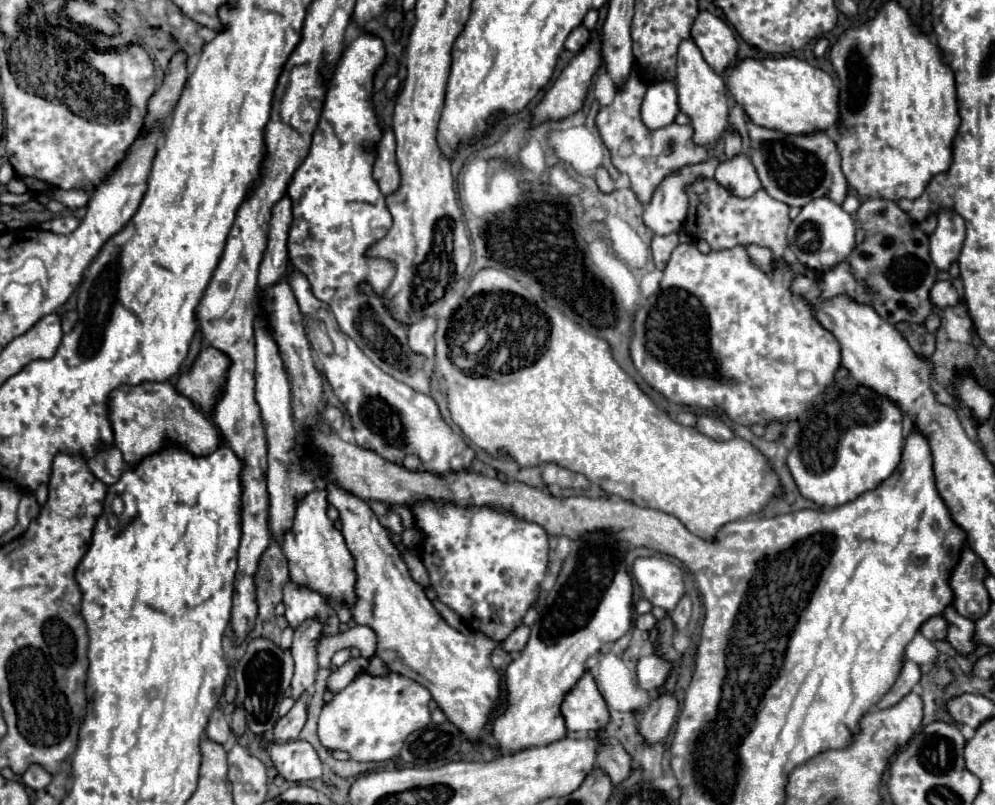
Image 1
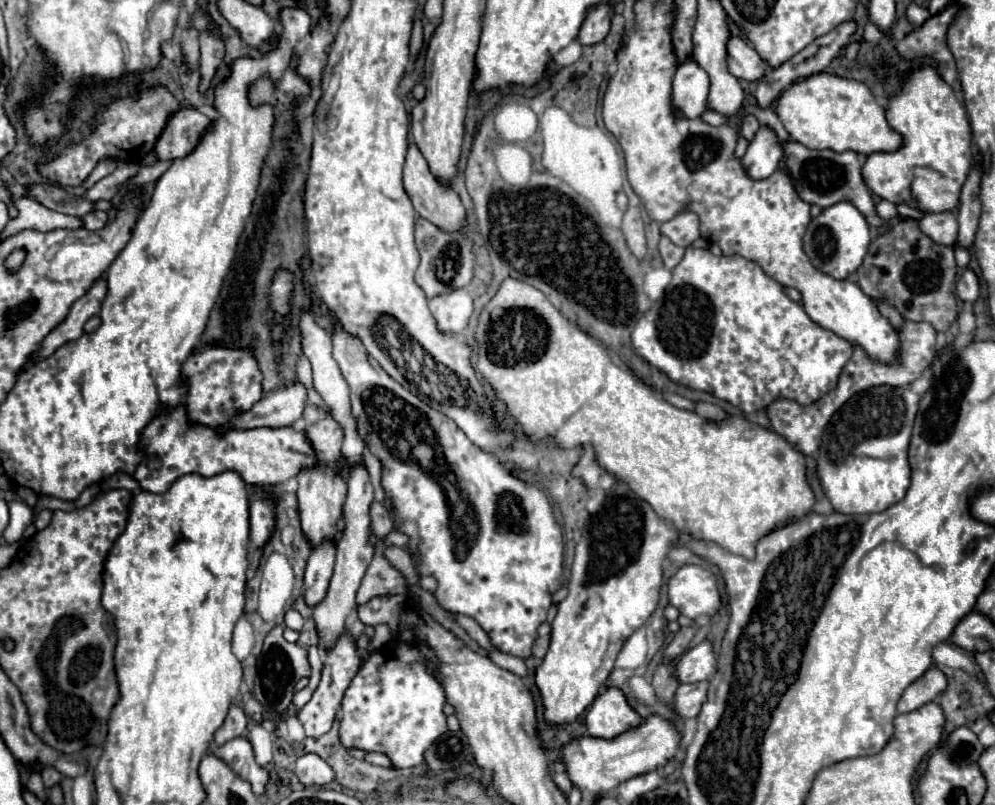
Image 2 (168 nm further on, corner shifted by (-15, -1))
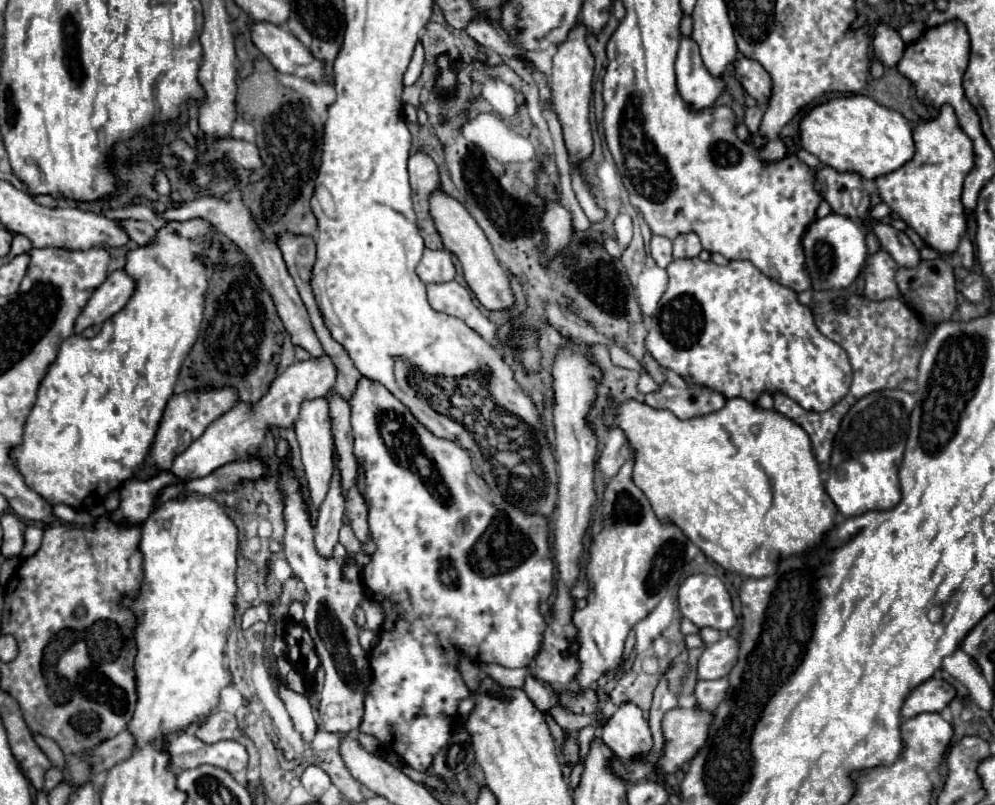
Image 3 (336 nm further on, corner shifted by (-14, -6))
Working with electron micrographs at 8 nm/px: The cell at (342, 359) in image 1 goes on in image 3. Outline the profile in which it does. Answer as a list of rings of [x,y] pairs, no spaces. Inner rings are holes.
[[[360,377],[356,383],[356,389],[350,397],[352,407],[352,431],[354,431],[354,453],[358,457],[360,469],[362,469],[362,495],[368,505],[368,525],[372,539],[376,541],[376,551],[372,555],[372,561],[362,569],[362,581],[366,585],[368,595],[378,601],[384,609],[384,625],[380,631],[380,643],[370,651],[370,667],[372,667],[372,681],[366,687],[364,697],[364,717],[358,727],[360,733],[376,737],[388,751],[396,753],[406,765],[410,765],[416,771],[426,771],[432,765],[434,755],[448,743],[452,737],[452,717],[458,711],[458,705],[466,695],[462,695],[464,685],[460,685],[460,673],[456,671],[458,653],[466,653],[476,663],[498,663],[502,667],[530,667],[534,657],[540,651],[542,645],[542,633],[546,629],[546,621],[540,613],[540,603],[548,601],[554,589],[554,559],[550,551],[550,521],[546,515],[540,513],[528,513],[518,505],[508,503],[500,493],[496,493],[484,477],[480,477],[472,469],[472,459],[468,451],[450,441],[440,439],[432,435],[410,411],[408,407],[396,399],[382,383]]]

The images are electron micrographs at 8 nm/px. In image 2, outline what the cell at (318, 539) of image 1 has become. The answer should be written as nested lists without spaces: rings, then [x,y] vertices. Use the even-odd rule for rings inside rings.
[[[309,404],[305,406],[305,412],[303,412],[303,432],[307,434],[307,440],[311,442],[317,454],[317,466],[299,470],[297,498],[299,498],[299,514],[301,514],[303,532],[307,540],[311,542],[311,546],[317,546],[323,540],[333,540],[335,524],[343,516],[343,502],[347,496],[347,482],[339,472],[343,430],[325,410]]]

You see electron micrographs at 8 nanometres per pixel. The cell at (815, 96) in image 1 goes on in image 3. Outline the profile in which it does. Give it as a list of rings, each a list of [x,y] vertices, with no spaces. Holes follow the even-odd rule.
[[[846,95],[846,97],[832,97],[816,107],[812,107],[800,121],[800,147],[808,153],[816,155],[822,163],[838,169],[838,171],[856,171],[862,173],[864,179],[876,179],[890,171],[896,171],[914,155],[914,141],[910,123],[892,109],[878,105],[874,99],[866,95]]]

